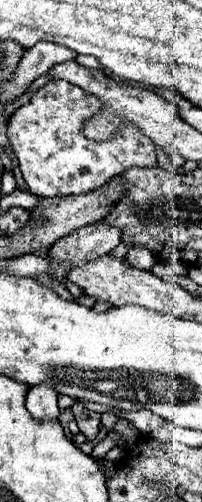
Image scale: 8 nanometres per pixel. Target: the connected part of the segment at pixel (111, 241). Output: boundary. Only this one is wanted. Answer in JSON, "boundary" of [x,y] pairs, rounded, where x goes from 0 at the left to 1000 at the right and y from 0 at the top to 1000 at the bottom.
{"boundary":[[[475,442],[386,454],[376,462],[277,478],[267,490],[238,498],[238,510],[257,514],[248,522],[267,554],[317,558],[327,534],[347,526],[416,526],[436,518],[465,518],[475,510],[564,498],[584,486],[594,458],[525,442]]]}

